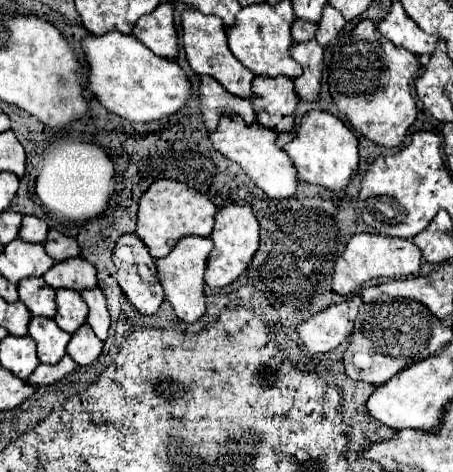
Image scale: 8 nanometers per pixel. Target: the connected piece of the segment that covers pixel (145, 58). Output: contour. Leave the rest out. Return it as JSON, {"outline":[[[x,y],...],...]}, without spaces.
{"outline":[[[110,31],[102,37],[88,35],[82,45],[88,61],[88,89],[108,109],[128,121],[154,121],[180,111],[190,99],[190,83],[180,65],[154,55],[134,35]]]}

